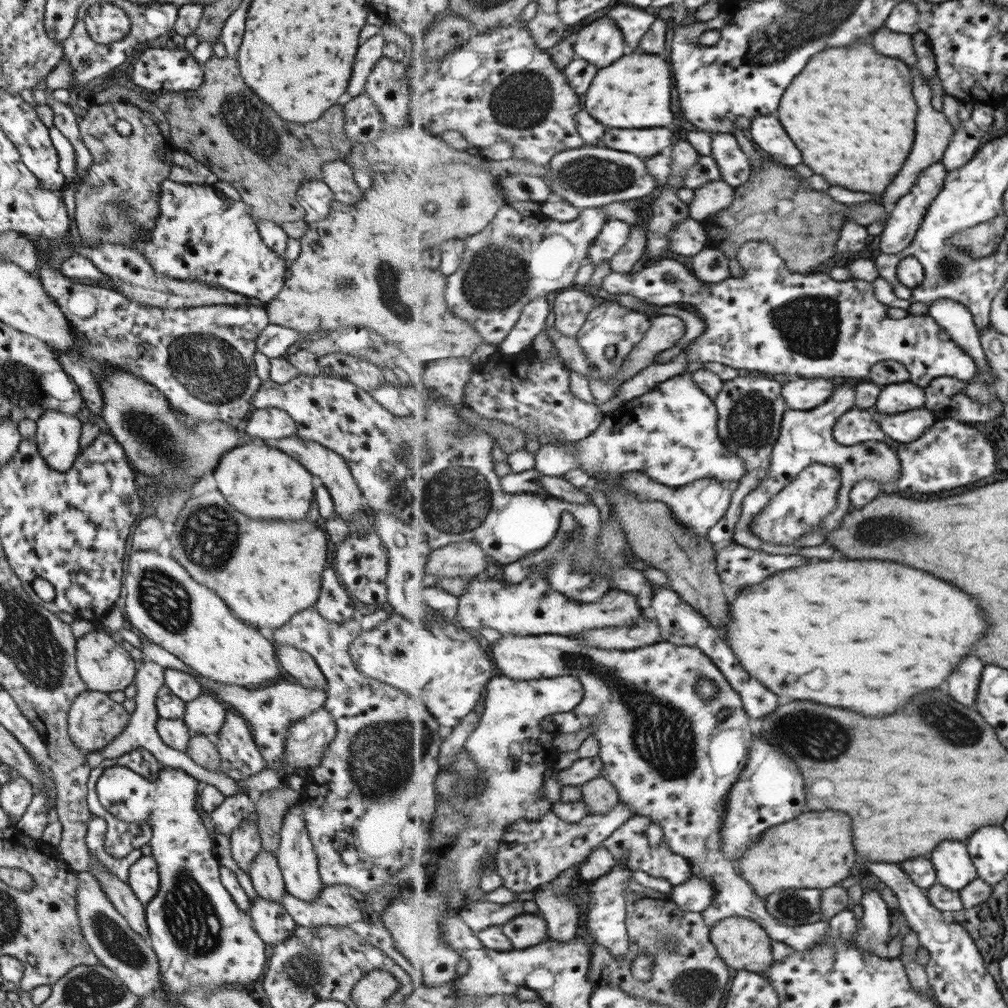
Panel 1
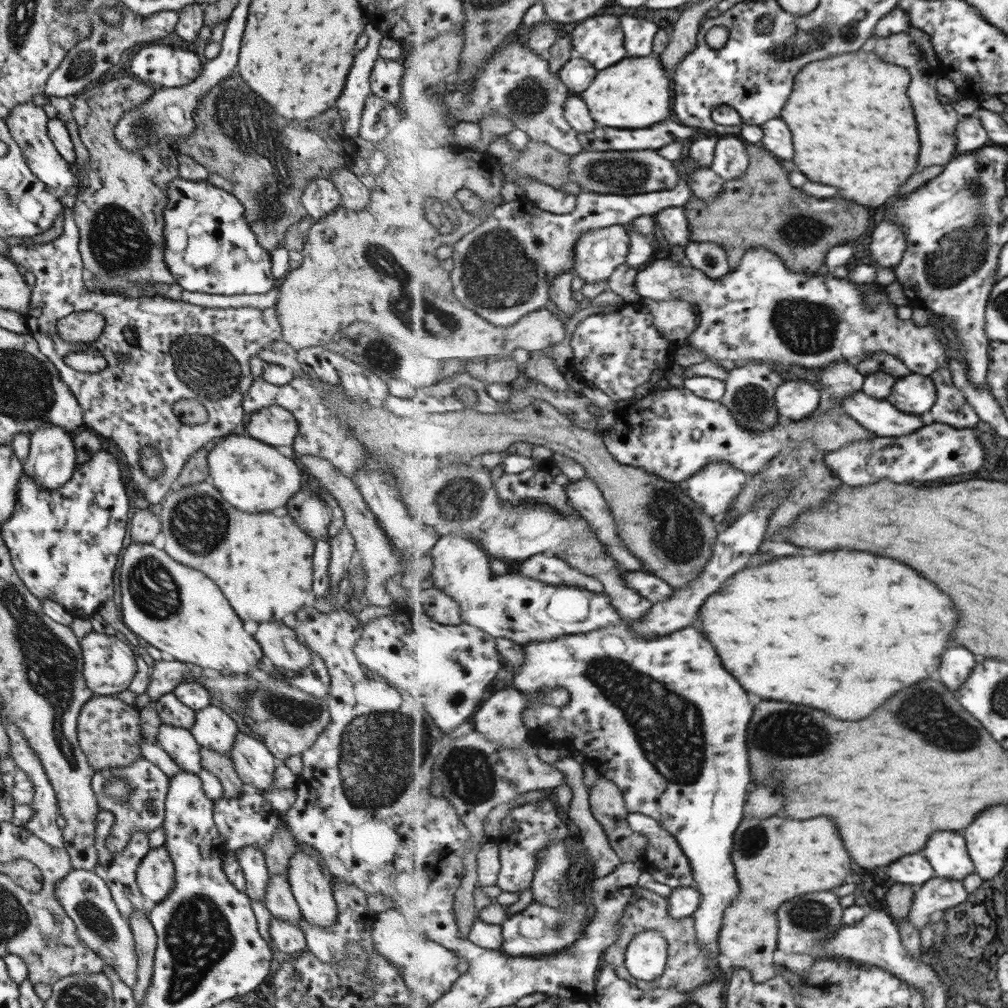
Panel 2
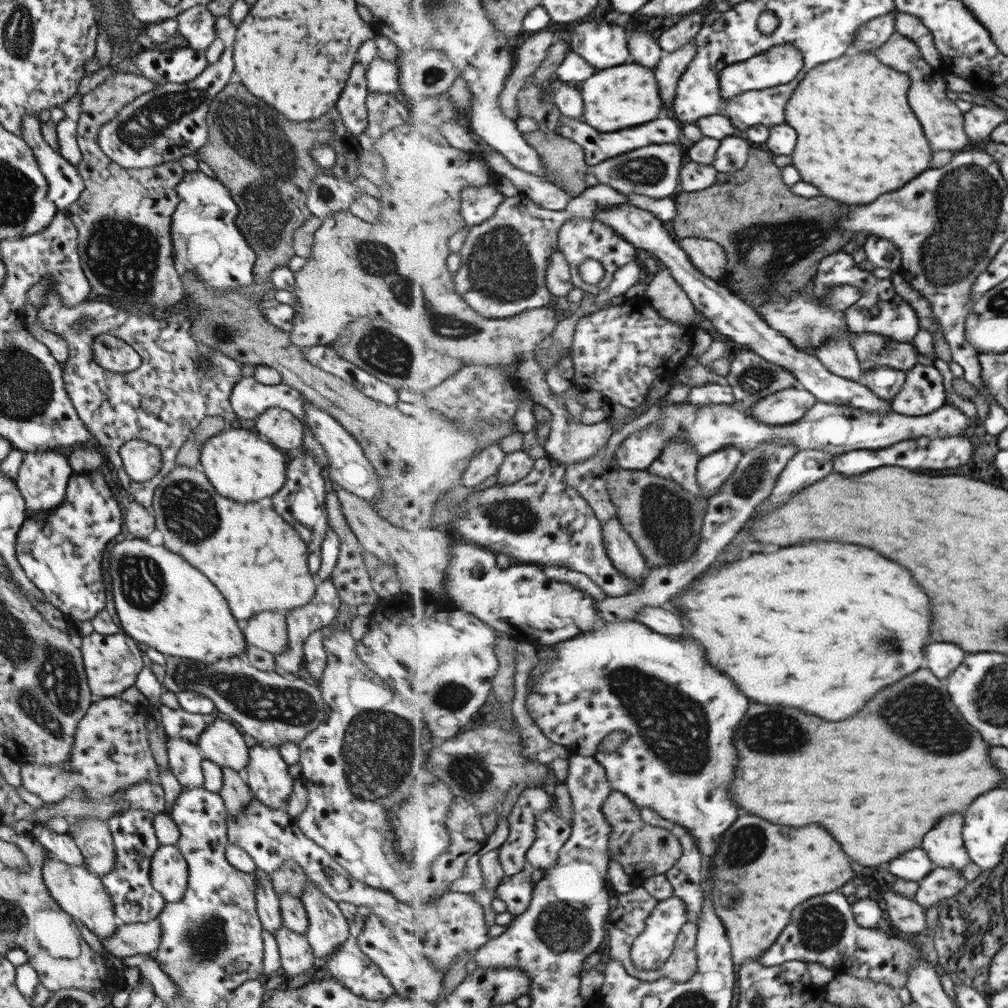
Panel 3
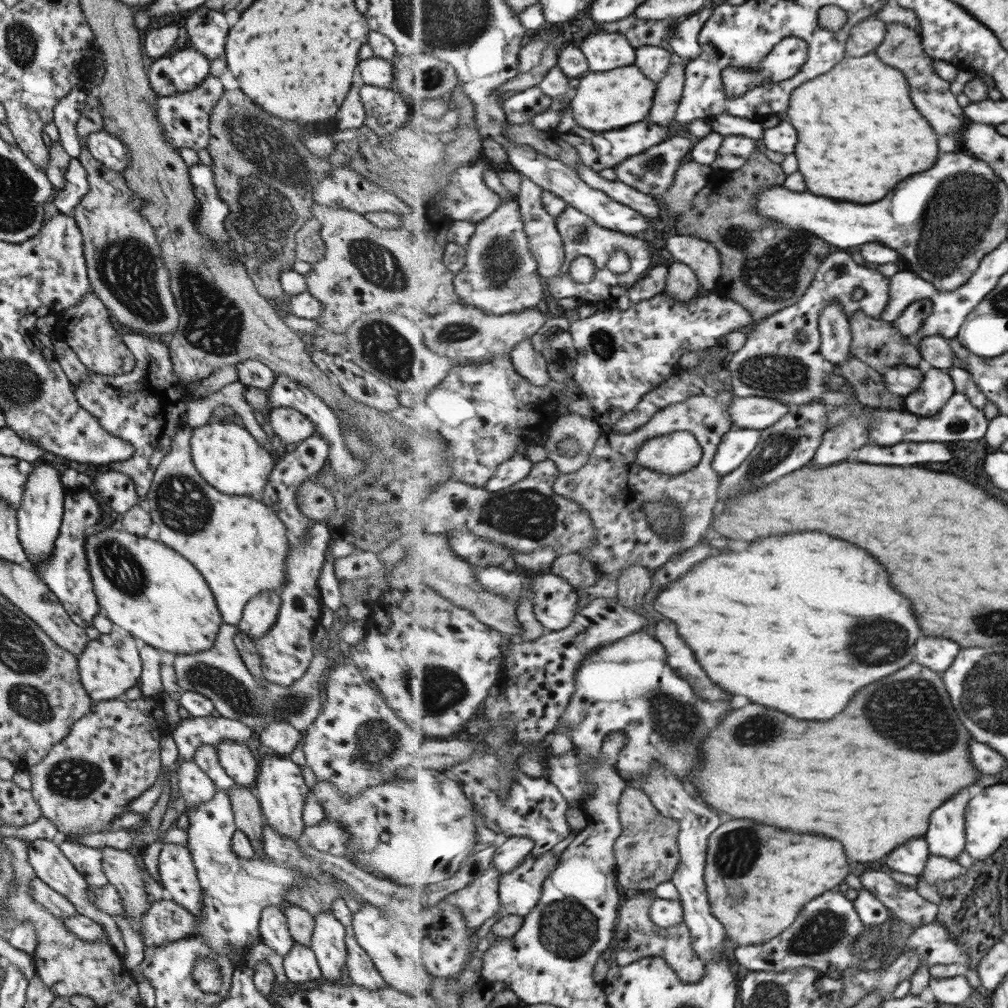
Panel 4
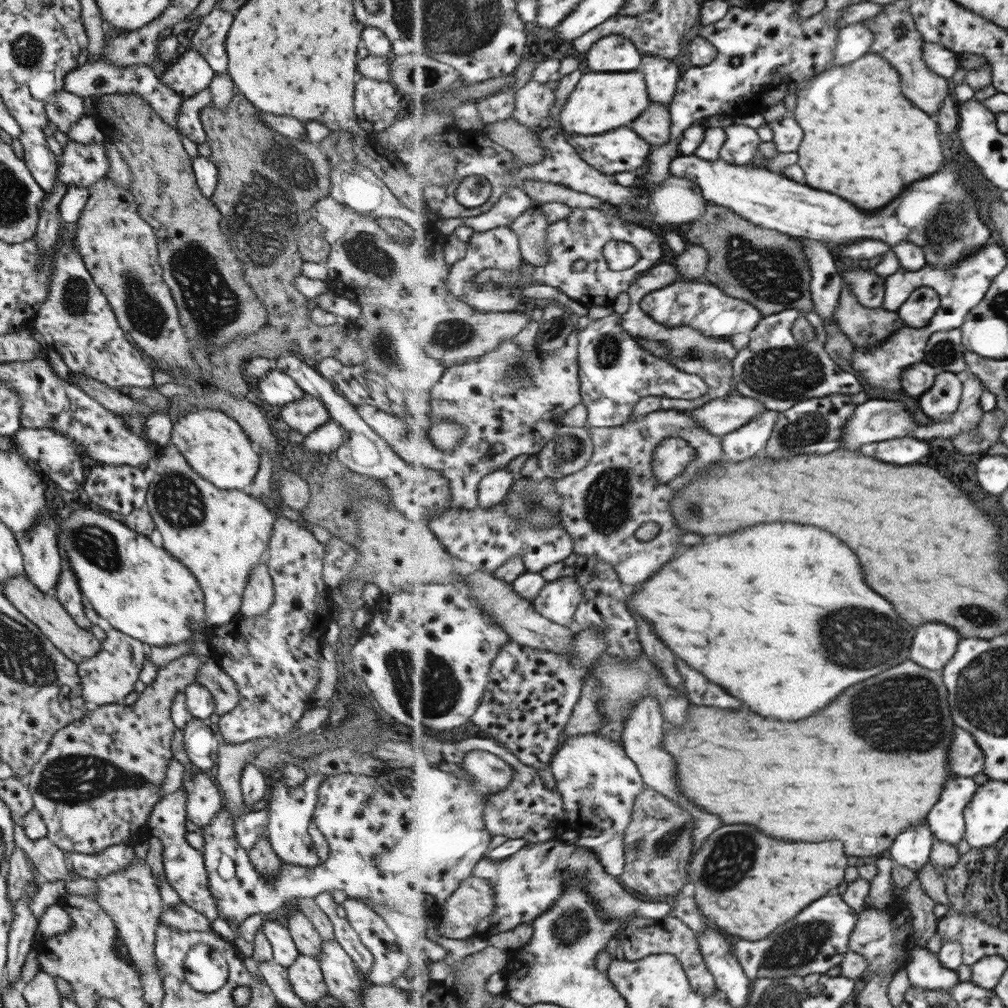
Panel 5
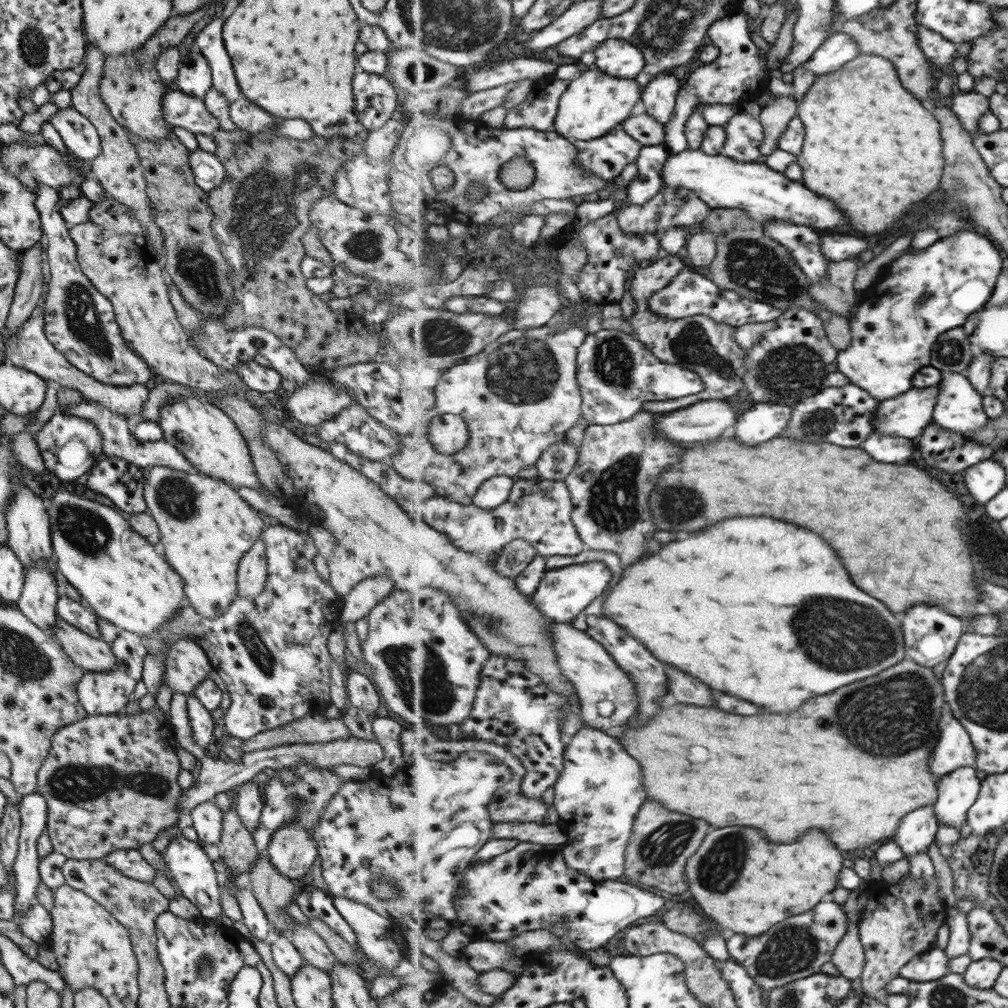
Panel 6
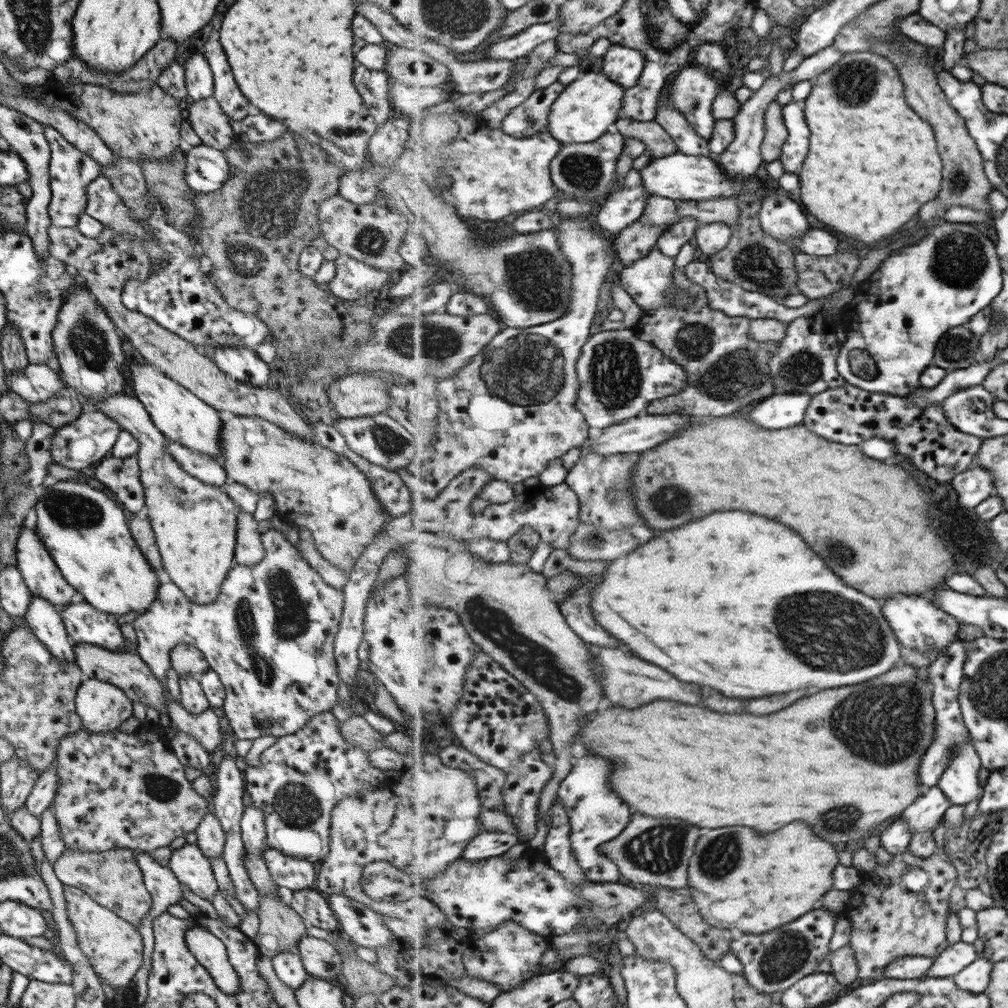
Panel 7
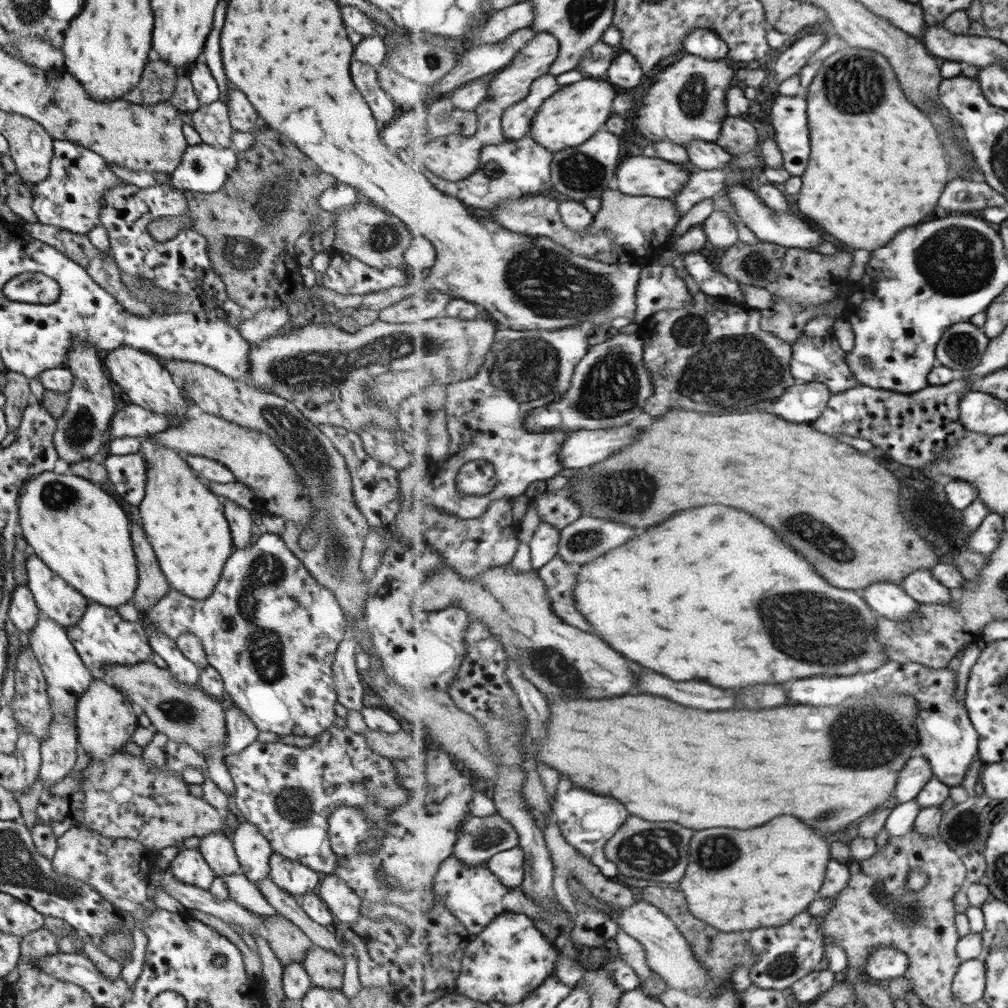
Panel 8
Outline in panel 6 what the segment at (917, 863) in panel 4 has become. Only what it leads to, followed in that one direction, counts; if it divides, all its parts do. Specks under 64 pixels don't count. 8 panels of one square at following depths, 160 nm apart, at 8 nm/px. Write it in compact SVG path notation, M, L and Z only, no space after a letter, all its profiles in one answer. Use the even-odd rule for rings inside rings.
M935 805L925 806L908 814L900 822L900 828L894 839L905 853L905 858L926 852L936 842L940 827Z

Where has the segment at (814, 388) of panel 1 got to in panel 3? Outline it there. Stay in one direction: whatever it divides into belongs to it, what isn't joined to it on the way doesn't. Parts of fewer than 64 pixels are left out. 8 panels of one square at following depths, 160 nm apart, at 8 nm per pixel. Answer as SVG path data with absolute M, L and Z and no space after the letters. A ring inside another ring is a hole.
M791 387L754 403L751 415L770 425L788 425L800 421L817 401L809 389Z

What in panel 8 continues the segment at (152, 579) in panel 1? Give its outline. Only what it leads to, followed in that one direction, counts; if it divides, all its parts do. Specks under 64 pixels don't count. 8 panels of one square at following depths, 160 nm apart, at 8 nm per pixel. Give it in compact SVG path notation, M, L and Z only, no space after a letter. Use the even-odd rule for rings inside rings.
M42 472L28 478L18 494L17 524L31 553L86 600L117 608L130 602L137 587L137 567L133 556L128 520L111 495L98 484L75 475Z

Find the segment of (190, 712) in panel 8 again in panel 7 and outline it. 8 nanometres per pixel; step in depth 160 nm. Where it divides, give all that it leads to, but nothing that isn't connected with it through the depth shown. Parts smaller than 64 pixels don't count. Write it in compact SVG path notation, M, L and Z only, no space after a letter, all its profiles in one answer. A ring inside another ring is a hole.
M73 643L72 649L75 654L74 664L82 674L82 681L86 678L94 678L108 682L120 688L130 701L138 700L145 708L151 706L157 712L163 711L167 715L165 705L163 705L163 696L165 696L165 691L168 692L166 686L163 686L161 681L153 676L153 673L147 669L147 665L136 654L130 654L123 649L107 650L85 643Z

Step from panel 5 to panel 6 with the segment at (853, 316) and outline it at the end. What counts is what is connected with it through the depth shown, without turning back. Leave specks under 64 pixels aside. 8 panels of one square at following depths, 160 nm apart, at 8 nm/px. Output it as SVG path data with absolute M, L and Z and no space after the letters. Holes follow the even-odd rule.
M856 258L841 262L831 261L828 276L822 278L821 282L811 282L810 293L812 297L818 302L822 302L830 312L847 316L850 320L853 311L861 302L861 294L855 290L855 278L857 278L859 267L861 267L861 263Z

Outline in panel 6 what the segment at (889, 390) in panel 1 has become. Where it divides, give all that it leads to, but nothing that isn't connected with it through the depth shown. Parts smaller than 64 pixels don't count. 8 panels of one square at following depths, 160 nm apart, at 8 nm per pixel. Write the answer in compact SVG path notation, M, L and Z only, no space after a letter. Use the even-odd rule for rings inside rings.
M952 372L943 375L934 410L934 422L955 432L970 433L983 430L989 419L991 418L984 409L984 395L973 386L966 373Z

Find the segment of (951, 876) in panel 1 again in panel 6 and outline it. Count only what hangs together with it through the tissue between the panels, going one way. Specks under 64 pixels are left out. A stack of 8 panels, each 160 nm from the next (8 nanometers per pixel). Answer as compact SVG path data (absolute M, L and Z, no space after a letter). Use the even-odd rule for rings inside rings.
M964 766L951 774L939 779L939 792L935 812L941 825L946 824L961 830L968 820L968 812L980 798L982 780L977 776L977 770L972 766Z

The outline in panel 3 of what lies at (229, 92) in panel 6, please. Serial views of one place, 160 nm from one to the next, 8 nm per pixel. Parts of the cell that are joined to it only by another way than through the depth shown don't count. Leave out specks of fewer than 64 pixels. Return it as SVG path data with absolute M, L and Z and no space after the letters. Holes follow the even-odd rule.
M206 5L190 6L176 16L176 30L187 40L188 48L204 52L217 37L213 29L214 19Z

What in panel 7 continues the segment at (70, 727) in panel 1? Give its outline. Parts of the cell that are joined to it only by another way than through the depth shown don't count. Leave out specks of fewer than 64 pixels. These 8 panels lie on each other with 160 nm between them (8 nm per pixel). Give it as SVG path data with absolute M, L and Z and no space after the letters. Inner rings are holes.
M177 643L173 646L169 659L169 666L178 676L197 677L209 670L202 652L185 643ZM147 724L133 731L123 733L119 729L102 733L92 733L85 729L77 729L71 734L66 734L57 743L54 756L55 774L57 775L57 788L52 800L54 822L56 822L64 848L74 848L79 852L103 852L112 848L133 848L135 850L150 853L159 846L168 846L171 840L177 836L185 836L187 832L194 832L197 823L203 814L210 811L209 801L197 794L191 783L183 775L183 765L177 760L171 747L169 746L167 729L154 724Z

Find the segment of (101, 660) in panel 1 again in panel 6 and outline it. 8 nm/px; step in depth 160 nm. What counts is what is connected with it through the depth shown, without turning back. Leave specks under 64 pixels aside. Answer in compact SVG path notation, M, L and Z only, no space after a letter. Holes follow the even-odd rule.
M118 629L115 639L109 645L113 657L115 657L115 668L109 672L84 671L76 684L77 698L88 715L123 712L127 696L133 692L135 683L142 678L142 664L147 652L140 636L133 632Z

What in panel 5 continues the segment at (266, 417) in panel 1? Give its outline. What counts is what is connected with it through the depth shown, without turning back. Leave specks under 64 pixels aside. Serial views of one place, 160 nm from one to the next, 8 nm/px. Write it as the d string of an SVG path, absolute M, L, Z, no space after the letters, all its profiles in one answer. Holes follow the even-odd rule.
M304 393L304 396L280 407L280 418L290 430L308 435L329 420L326 408L318 398Z

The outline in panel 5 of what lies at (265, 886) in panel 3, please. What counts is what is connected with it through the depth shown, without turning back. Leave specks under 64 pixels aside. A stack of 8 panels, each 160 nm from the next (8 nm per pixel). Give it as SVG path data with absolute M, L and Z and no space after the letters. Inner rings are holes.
M266 917L260 929L272 948L272 960L287 968L295 960L299 952L295 948L291 935L288 933L283 921Z

